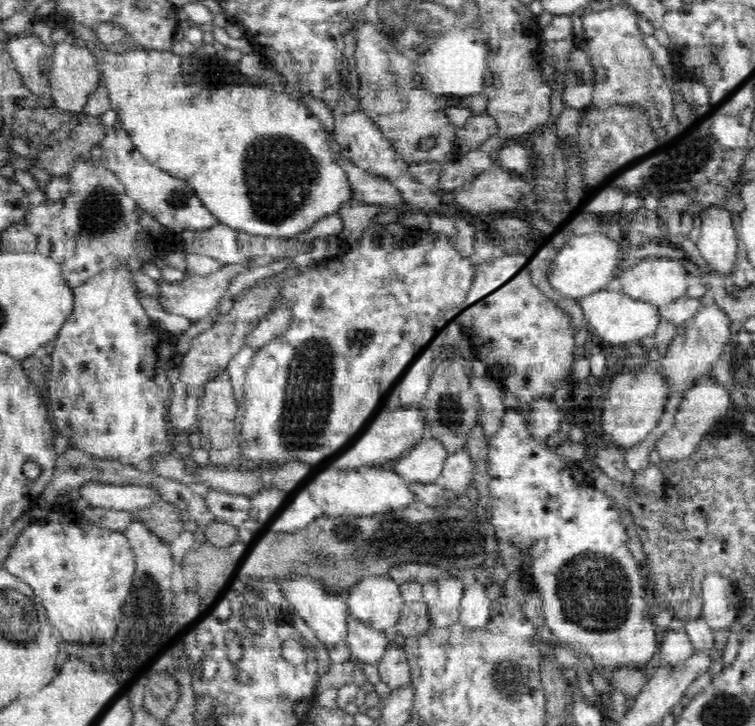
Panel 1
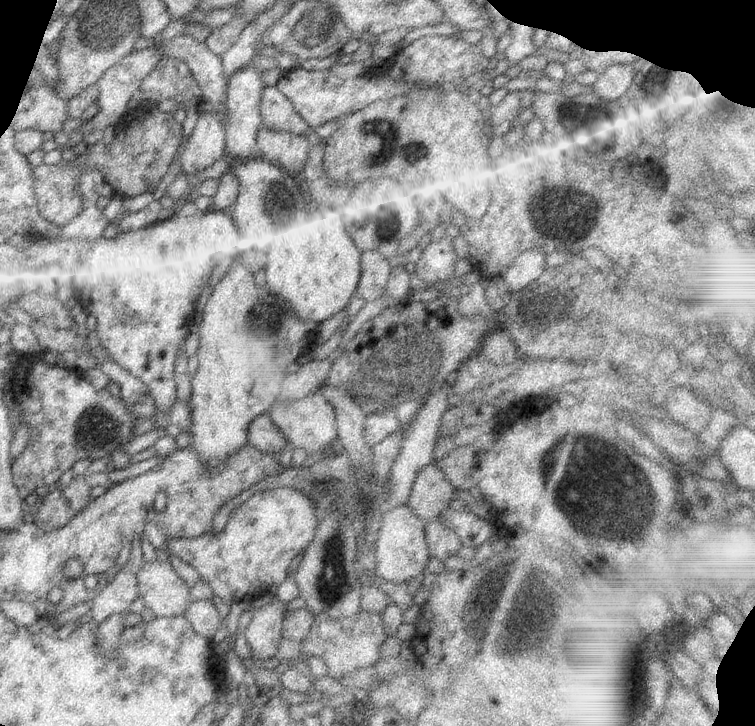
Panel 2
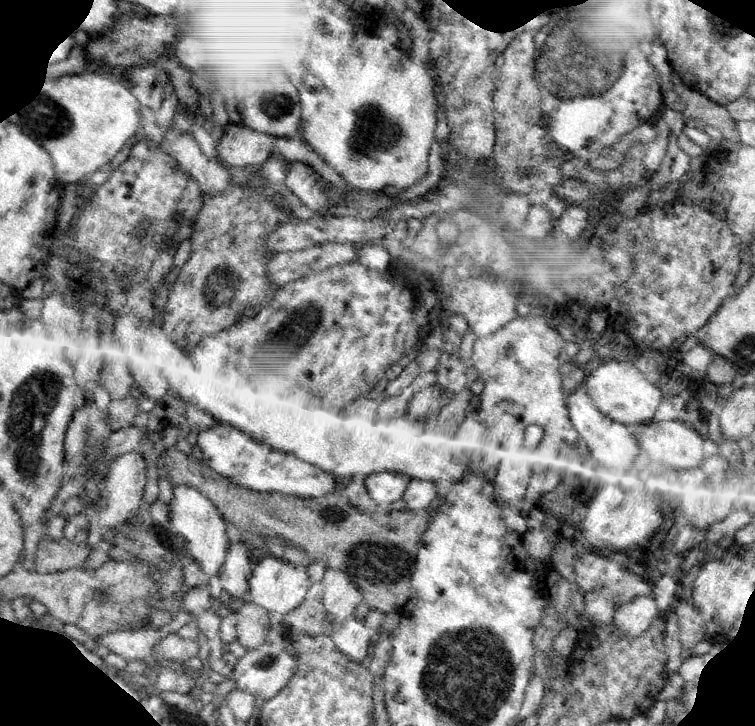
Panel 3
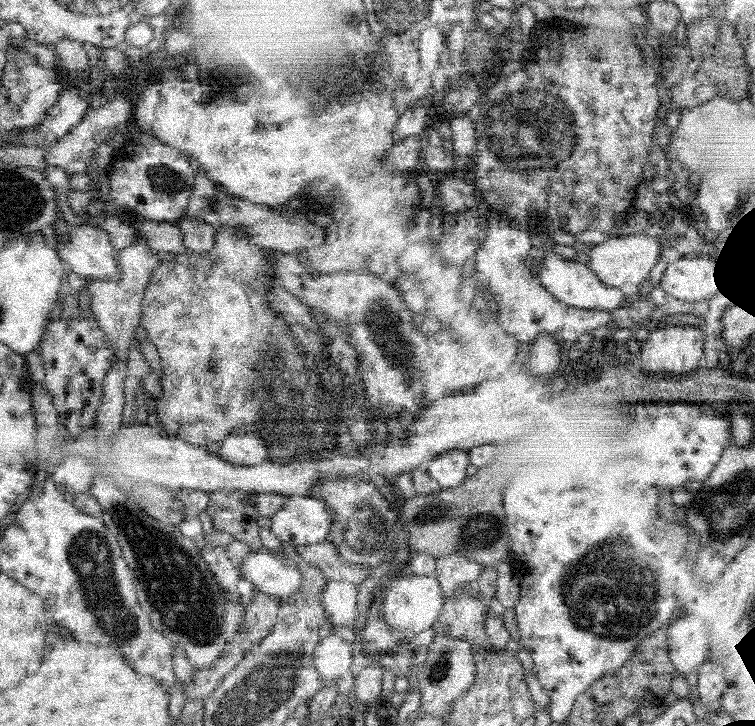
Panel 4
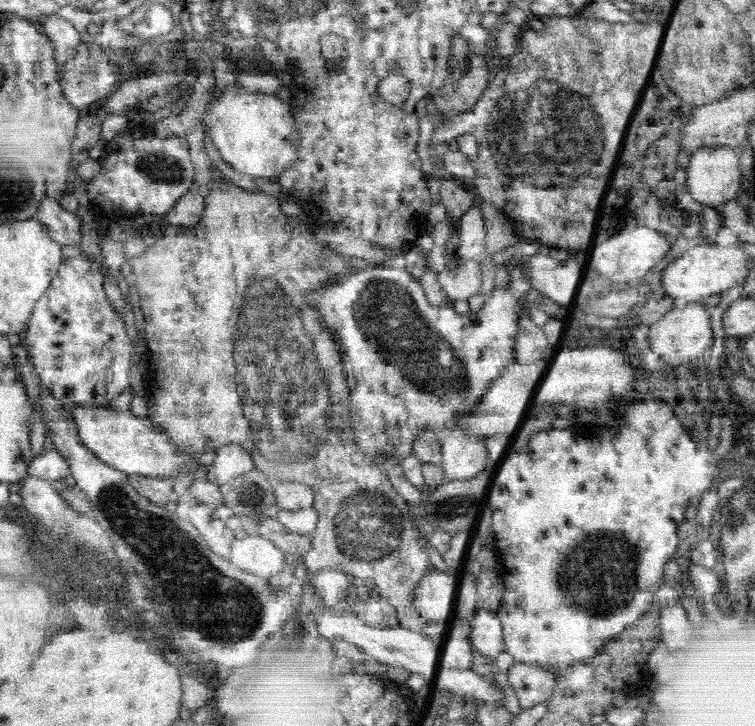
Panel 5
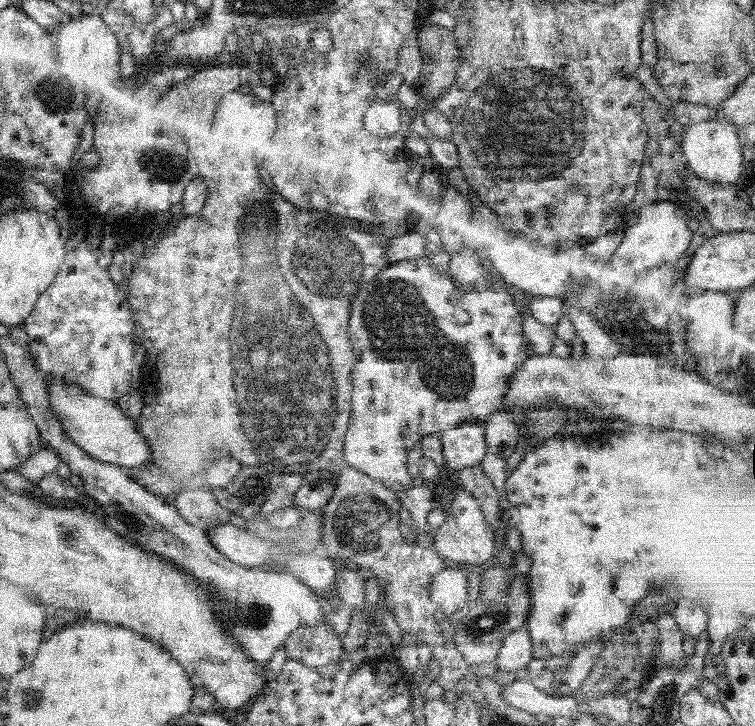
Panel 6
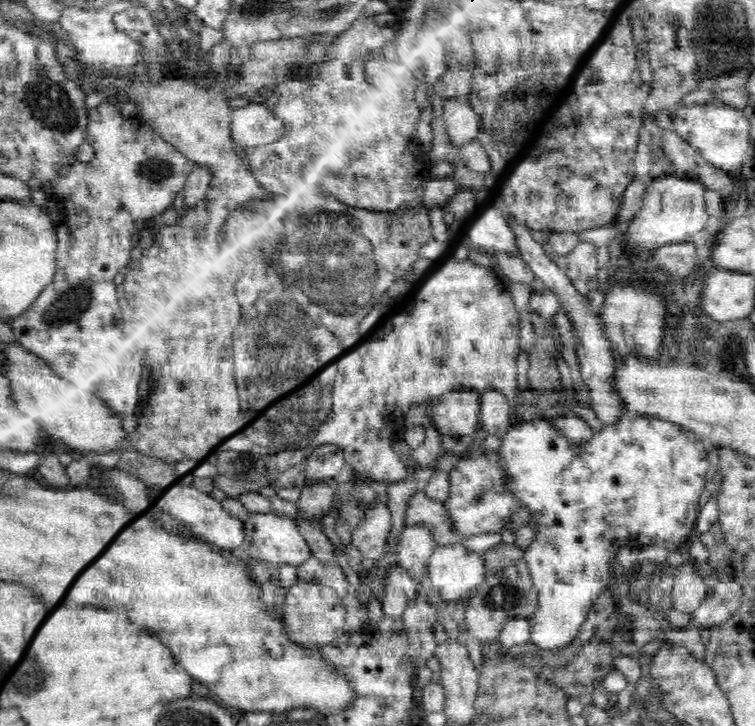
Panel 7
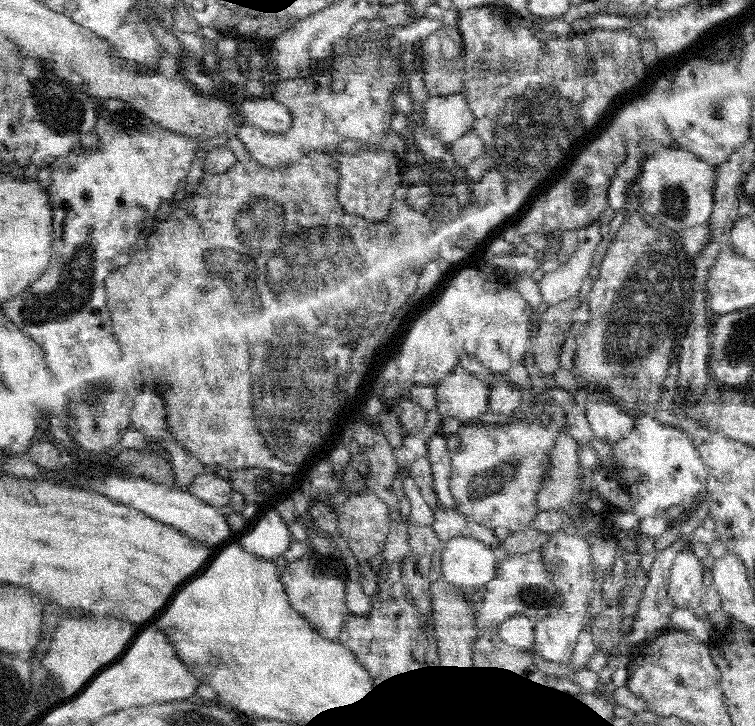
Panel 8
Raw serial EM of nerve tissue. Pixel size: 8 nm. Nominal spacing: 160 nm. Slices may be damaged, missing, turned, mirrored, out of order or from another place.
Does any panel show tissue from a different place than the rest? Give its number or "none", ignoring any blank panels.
2

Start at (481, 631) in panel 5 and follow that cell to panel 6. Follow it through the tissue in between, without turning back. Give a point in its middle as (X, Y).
(517, 651)

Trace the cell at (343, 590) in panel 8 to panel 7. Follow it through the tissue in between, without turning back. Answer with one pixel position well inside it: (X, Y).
(313, 611)

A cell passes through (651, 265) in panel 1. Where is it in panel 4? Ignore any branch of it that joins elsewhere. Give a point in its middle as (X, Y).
(696, 278)

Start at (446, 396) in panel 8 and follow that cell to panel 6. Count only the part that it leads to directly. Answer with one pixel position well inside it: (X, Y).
(465, 446)

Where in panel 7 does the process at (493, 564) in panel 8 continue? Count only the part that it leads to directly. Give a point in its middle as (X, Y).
(457, 571)

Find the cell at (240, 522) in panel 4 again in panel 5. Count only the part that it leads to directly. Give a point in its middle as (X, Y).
(248, 495)

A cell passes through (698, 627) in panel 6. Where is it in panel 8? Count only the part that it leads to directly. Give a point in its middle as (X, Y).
(685, 589)

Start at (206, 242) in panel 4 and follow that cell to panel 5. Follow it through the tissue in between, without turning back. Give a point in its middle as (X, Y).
(189, 210)

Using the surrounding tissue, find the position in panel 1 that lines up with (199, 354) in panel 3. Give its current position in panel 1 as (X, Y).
(233, 450)

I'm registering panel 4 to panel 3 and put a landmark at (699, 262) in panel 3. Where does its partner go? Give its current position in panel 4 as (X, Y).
(610, 111)

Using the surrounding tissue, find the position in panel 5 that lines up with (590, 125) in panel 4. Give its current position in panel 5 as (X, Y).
(607, 134)

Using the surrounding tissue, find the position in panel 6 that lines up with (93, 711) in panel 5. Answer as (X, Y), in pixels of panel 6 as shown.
(94, 712)

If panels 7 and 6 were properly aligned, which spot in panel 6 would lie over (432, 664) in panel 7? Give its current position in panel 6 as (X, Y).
(438, 675)

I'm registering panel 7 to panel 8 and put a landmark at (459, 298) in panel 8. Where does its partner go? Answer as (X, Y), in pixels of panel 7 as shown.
(460, 297)

